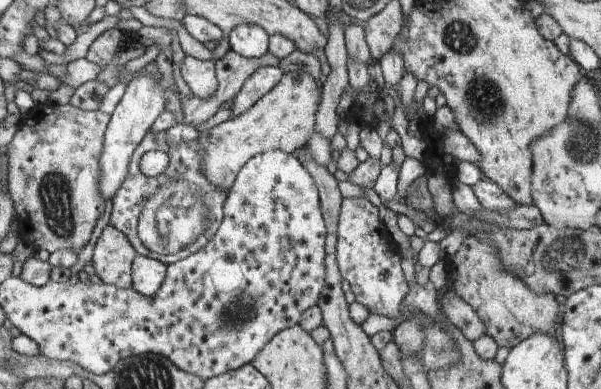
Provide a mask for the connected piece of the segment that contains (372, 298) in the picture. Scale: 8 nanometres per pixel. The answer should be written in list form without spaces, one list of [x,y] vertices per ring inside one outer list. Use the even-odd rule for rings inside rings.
[[[367,197],[343,199],[340,207],[337,228],[336,260],[340,273],[349,281],[350,289],[355,294],[357,302],[369,309],[371,314],[385,316],[399,321],[411,319],[417,312],[403,316],[400,305],[408,293],[408,285],[401,269],[401,253],[393,242],[384,221],[379,219],[379,209],[369,202]]]

